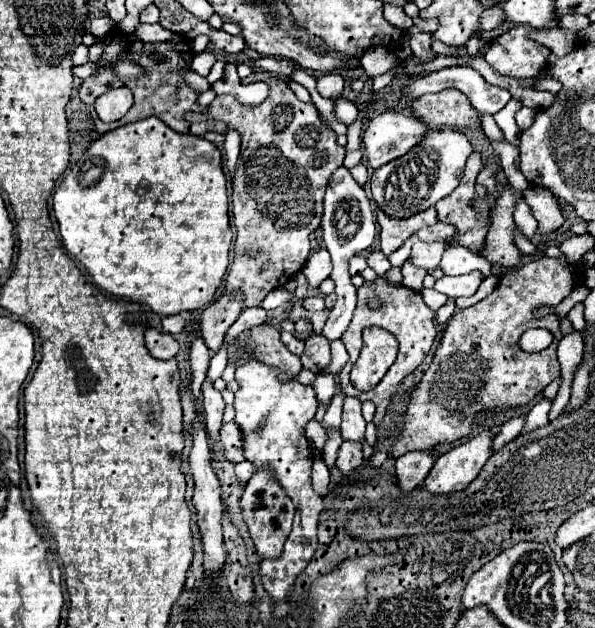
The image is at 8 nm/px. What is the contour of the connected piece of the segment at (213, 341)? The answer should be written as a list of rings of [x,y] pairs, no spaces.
[[[221,294],[201,314],[201,336],[207,348],[213,350],[213,354],[221,348],[225,332],[237,320],[241,310],[243,310],[243,302],[239,294]]]

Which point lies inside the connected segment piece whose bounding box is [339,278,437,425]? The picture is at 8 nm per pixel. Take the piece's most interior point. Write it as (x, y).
(403, 313)

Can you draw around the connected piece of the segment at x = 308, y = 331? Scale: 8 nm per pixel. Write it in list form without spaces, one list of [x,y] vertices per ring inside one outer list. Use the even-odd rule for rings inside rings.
[[[299,318],[299,320],[295,322],[295,338],[297,338],[297,340],[307,340],[311,334],[313,334],[311,320],[309,320],[309,318]]]

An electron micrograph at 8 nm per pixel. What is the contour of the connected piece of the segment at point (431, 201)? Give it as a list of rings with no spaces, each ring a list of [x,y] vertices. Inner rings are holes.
[[[431,130],[425,140],[411,152],[373,170],[371,174],[371,198],[379,210],[391,218],[407,218],[435,206],[441,198],[451,194],[463,178],[463,168],[473,152],[469,140],[461,132]]]

